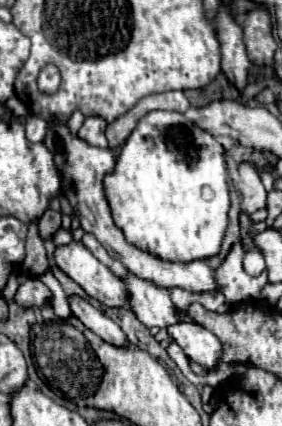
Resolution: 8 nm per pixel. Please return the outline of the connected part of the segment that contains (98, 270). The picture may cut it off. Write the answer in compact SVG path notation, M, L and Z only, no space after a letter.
M72 241L56 247L54 261L70 279L74 279L92 299L98 299L102 305L126 307L130 303L124 279L116 277L82 243Z

